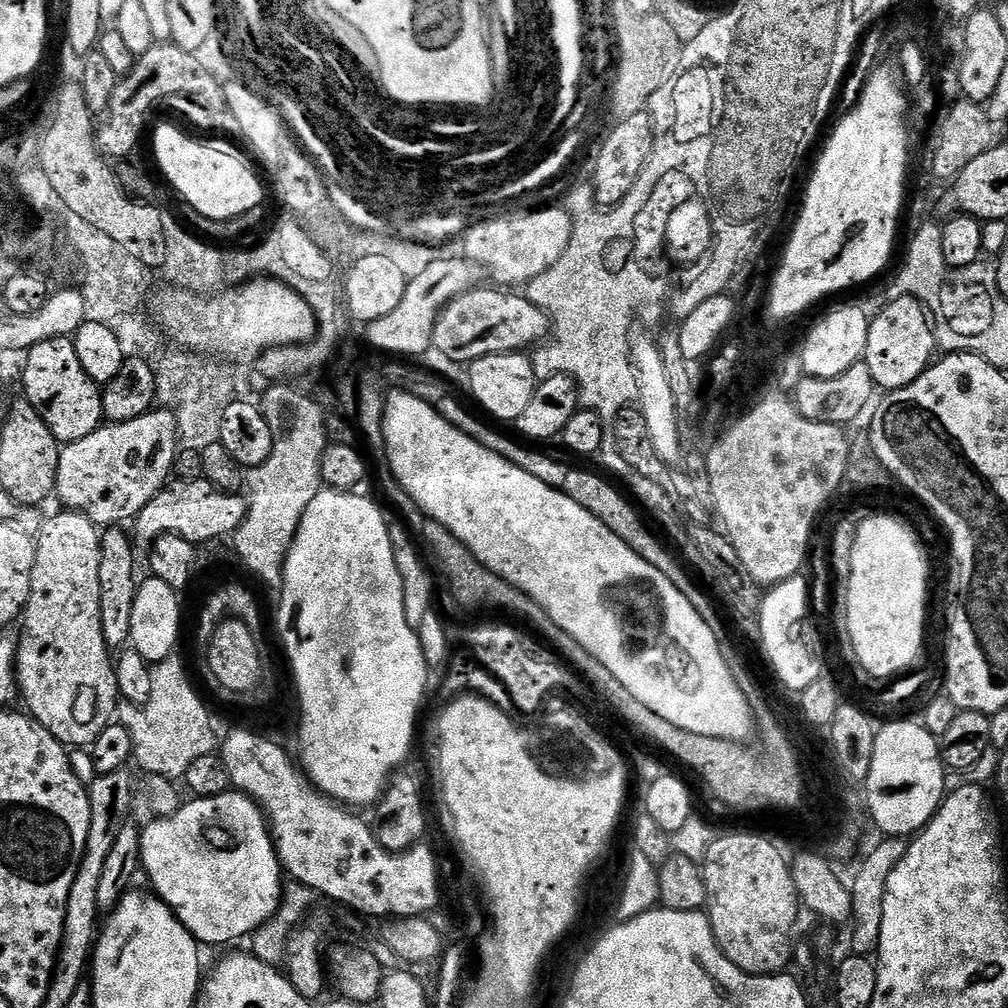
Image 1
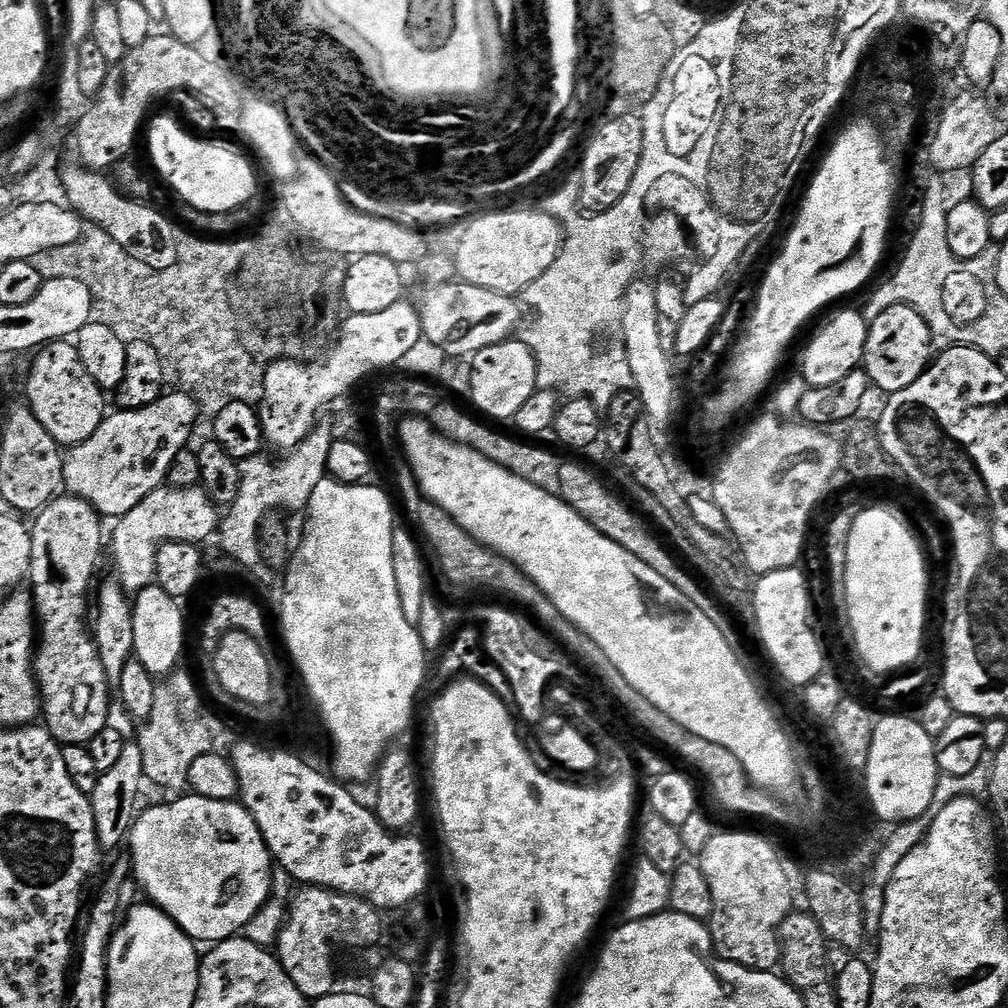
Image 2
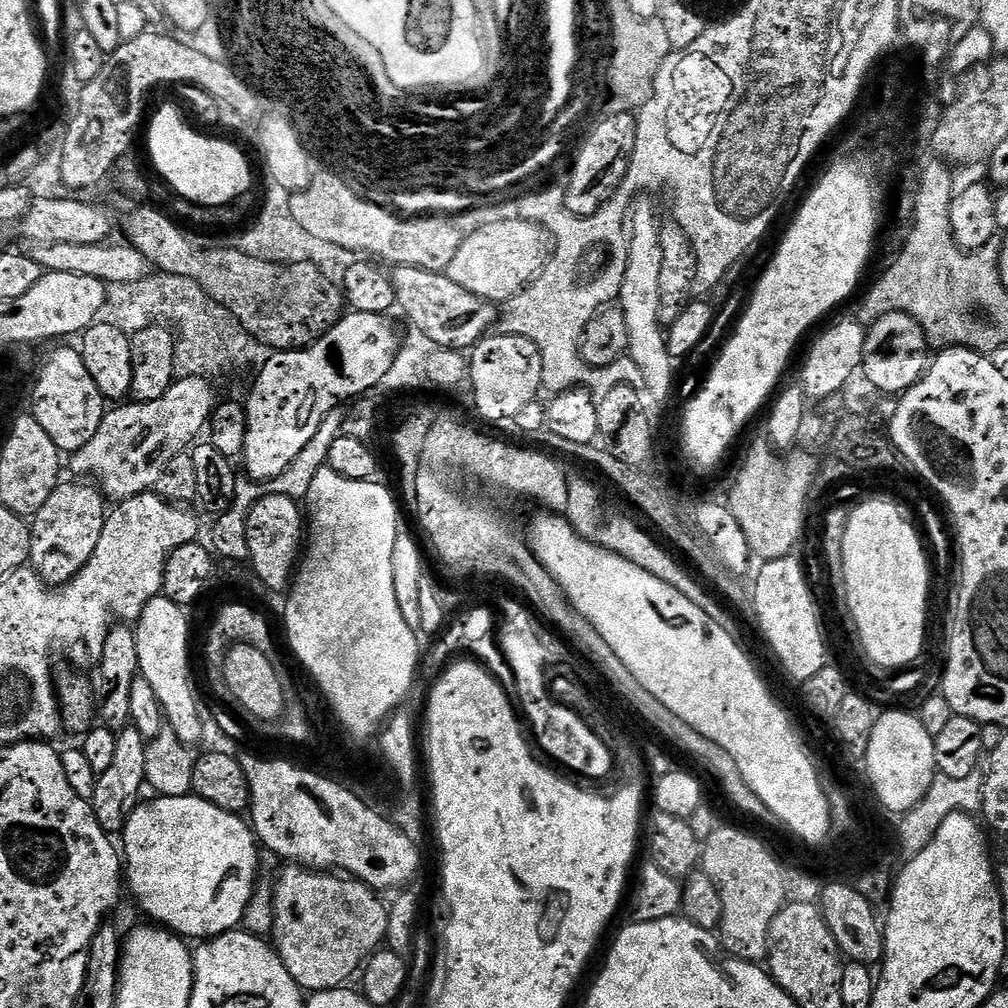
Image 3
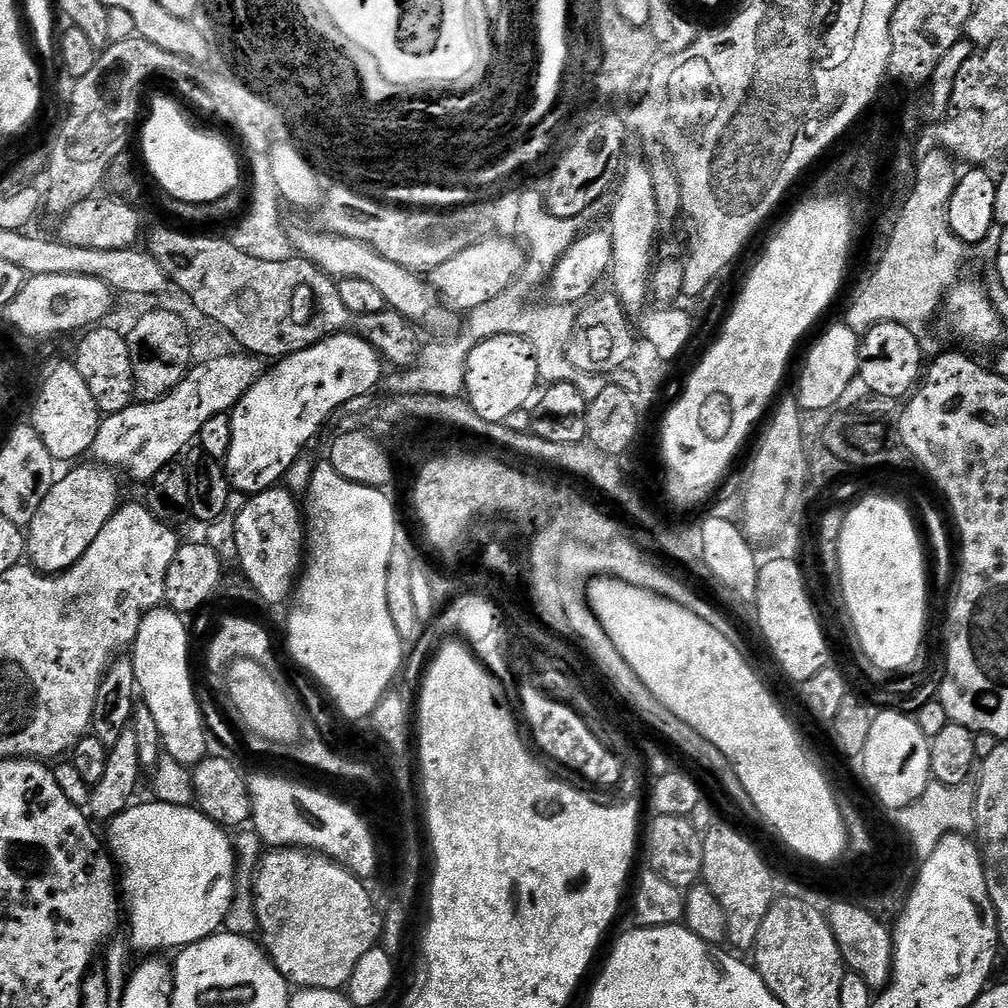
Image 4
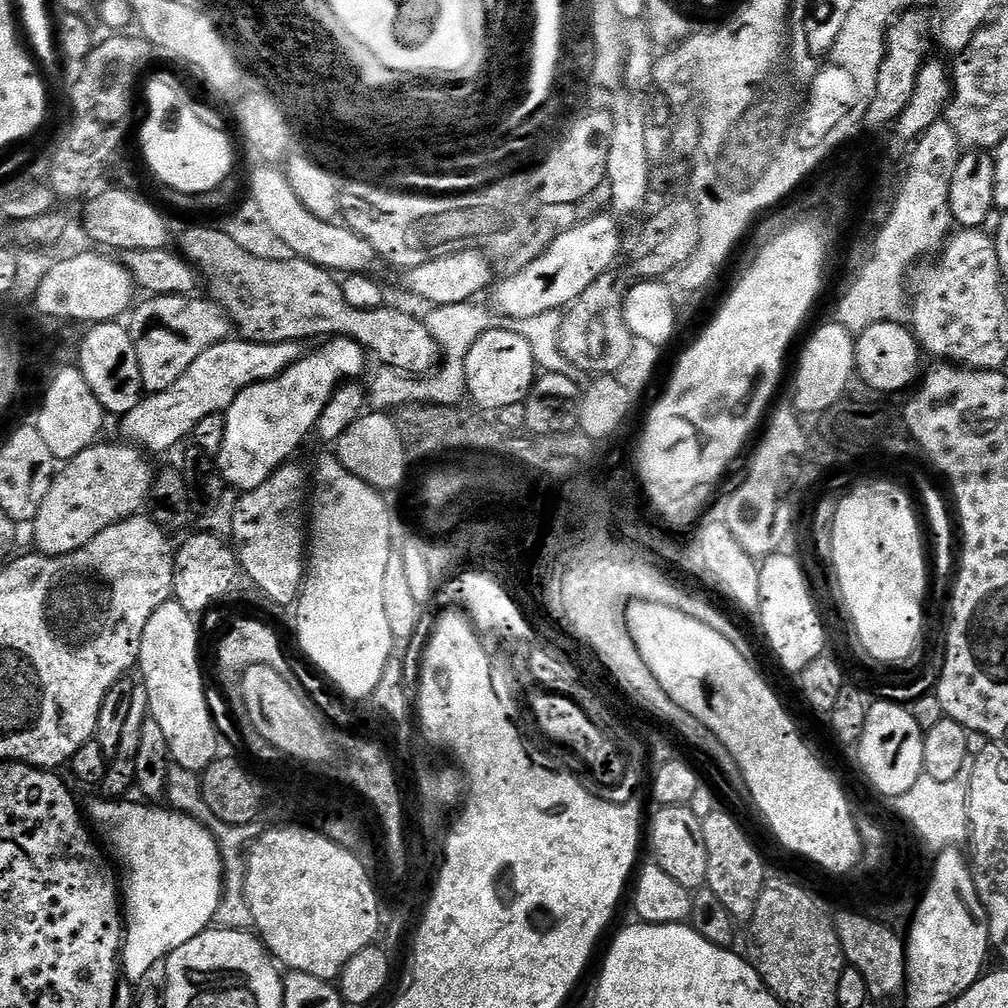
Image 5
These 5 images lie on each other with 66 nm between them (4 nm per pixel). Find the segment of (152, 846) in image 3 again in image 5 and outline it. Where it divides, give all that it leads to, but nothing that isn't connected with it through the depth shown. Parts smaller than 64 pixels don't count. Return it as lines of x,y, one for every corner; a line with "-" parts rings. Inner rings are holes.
128,798
103,799
93,802
91,823
94,828
96,823
95,831
98,836
100,831
99,839
106,848
108,843
107,851
114,860
116,855
115,863
122,877
122,976
125,981
137,982
146,979
148,971
156,963
164,962
172,951
213,927
218,902
224,893
224,859
220,857
220,845
216,843
211,827
201,824
192,816
148,802
131,804

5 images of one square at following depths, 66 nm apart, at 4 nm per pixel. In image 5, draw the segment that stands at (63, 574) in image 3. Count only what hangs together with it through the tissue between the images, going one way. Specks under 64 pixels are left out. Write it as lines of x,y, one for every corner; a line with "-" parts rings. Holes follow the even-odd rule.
97,442
67,461
52,480
31,530
35,551
43,556
65,556
86,546
102,530
137,515
152,495
154,467
139,447
128,442

